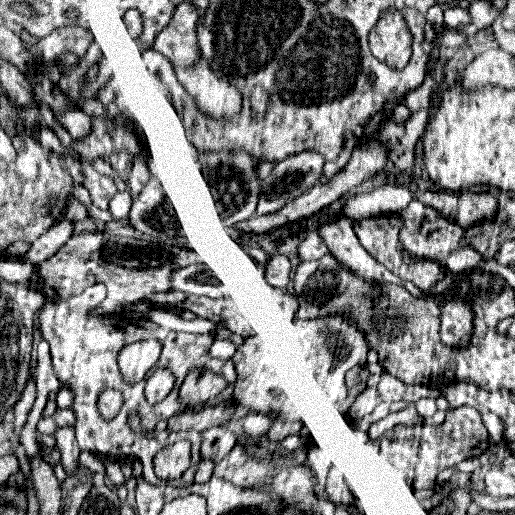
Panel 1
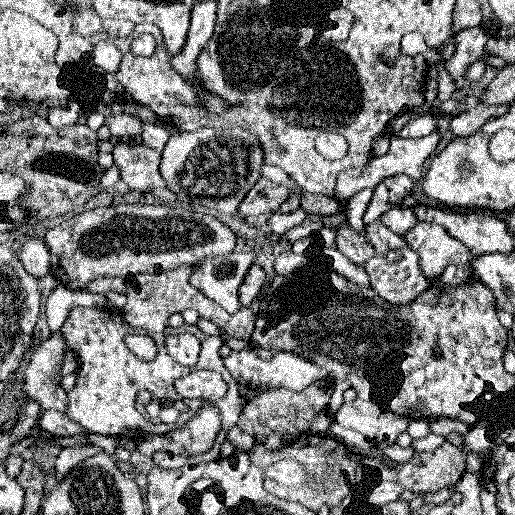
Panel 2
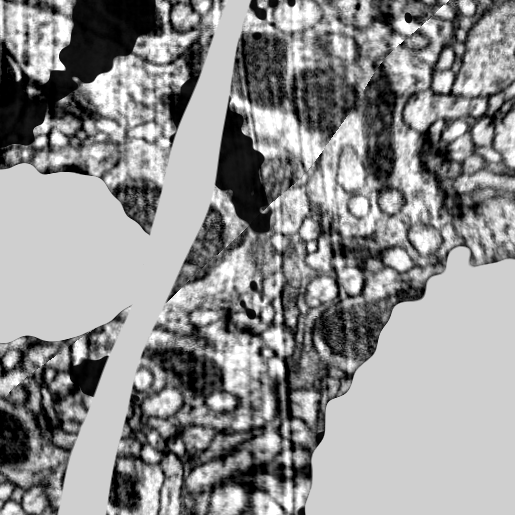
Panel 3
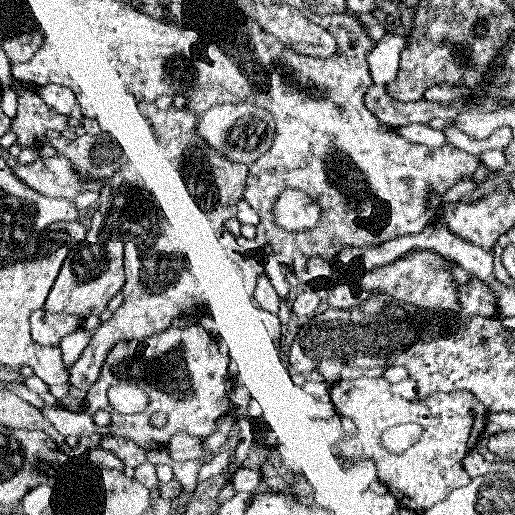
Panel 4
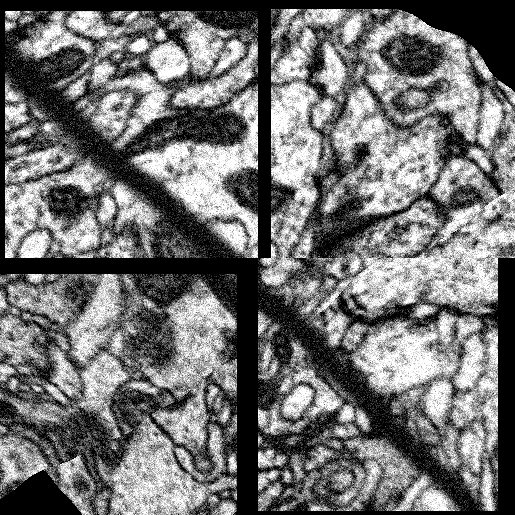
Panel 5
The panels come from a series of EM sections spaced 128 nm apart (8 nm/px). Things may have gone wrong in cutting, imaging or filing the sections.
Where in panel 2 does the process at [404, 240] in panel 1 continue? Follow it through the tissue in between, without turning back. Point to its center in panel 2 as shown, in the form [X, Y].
[437, 249]

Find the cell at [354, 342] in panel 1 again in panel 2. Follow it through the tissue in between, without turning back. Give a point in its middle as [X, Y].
[288, 371]

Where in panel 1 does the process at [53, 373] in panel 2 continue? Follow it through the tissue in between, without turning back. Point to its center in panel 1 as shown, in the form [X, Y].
[69, 453]

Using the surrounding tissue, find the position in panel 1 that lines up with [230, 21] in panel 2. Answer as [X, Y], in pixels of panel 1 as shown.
[225, 0]

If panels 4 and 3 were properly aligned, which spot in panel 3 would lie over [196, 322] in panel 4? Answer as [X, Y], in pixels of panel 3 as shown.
[225, 310]

